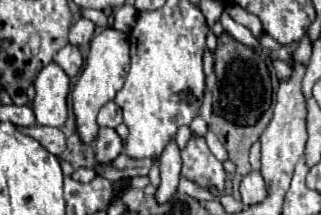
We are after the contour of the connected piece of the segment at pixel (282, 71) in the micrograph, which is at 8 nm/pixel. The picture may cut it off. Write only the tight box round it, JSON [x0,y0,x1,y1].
[268,55,292,79]

